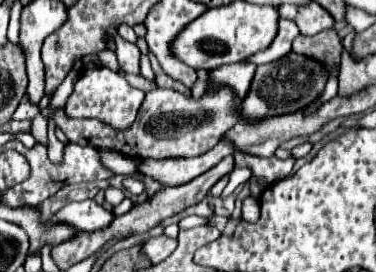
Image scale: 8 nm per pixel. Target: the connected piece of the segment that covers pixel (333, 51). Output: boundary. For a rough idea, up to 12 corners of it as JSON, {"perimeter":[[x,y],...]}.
{"perimeter":[[336,30],[298,34],[294,52],[324,60],[330,72],[340,64],[342,40]]}

